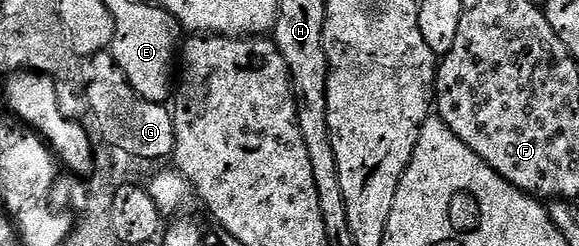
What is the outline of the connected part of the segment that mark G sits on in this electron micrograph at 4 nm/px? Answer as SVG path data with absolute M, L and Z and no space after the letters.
M110 50L102 51L96 55L90 56L91 77L89 73L89 82L85 87L85 103L95 114L95 123L99 126L99 131L103 134L103 139L108 148L116 146L125 149L128 153L133 153L134 157L143 158L148 161L155 159L163 159L174 156L175 154L175 117L174 114L164 104L154 103L153 101L145 101L145 97L141 97L133 89L133 85L129 85L129 81L125 77L125 73L121 73L121 69L117 65L117 61L111 56Z

